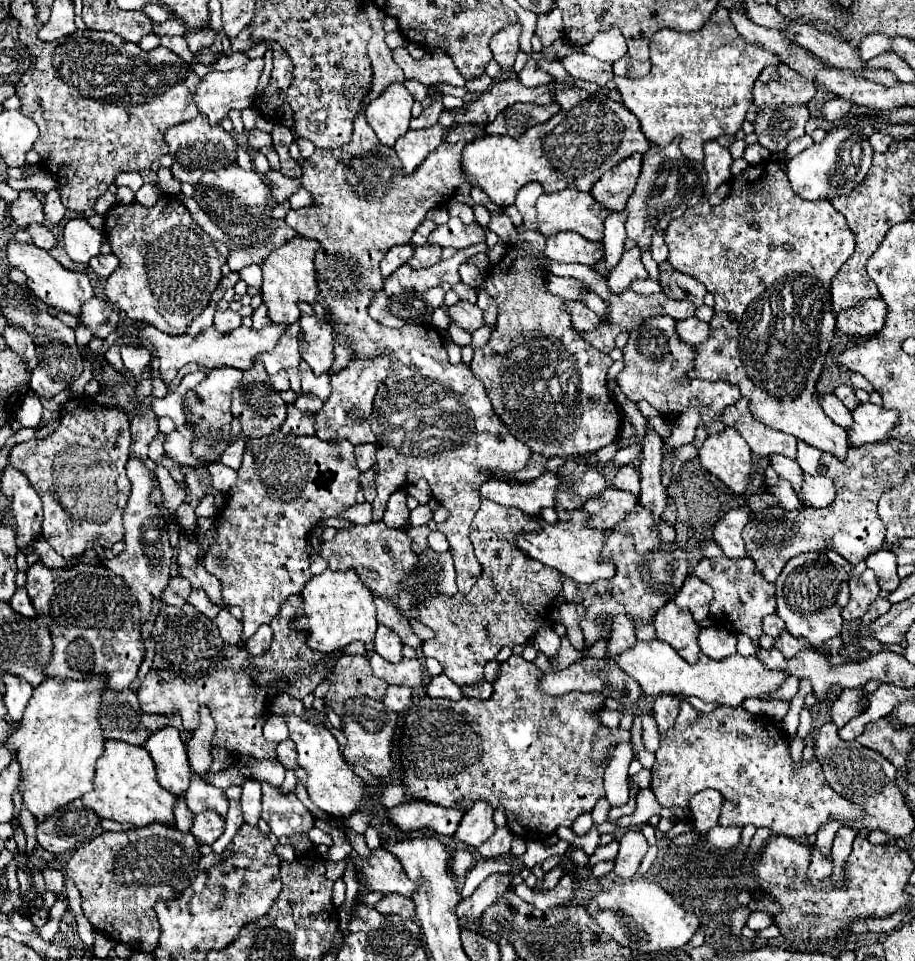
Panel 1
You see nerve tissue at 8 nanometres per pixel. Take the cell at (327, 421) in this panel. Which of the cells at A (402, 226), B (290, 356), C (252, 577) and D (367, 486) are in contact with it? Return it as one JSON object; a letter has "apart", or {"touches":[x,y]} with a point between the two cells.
{"A":{"touches":[376,390]},"B":"apart","C":{"touches":[335,440]},"D":"apart"}

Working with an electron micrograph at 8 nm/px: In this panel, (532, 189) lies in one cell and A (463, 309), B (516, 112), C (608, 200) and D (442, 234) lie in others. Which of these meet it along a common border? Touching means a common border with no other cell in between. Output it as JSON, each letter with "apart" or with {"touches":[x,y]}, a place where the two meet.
{"A":"apart","B":"apart","C":"apart","D":"apart"}

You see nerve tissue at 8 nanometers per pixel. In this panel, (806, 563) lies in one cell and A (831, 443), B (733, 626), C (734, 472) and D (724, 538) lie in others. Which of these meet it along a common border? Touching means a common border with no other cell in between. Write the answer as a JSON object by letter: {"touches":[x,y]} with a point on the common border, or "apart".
{"A":"apart","B":{"touches":[775,597]},"C":"apart","D":"apart"}

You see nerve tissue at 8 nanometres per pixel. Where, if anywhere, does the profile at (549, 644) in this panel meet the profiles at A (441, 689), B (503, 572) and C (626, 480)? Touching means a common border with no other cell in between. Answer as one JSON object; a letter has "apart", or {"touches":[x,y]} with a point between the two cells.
{"A":"apart","B":{"touches":[535,632]},"C":"apart"}

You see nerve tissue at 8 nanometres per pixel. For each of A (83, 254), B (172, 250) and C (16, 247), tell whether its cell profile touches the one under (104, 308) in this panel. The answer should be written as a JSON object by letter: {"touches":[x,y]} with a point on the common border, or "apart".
{"A":"apart","B":{"touches":[115,307]},"C":{"touches":[82,304]}}

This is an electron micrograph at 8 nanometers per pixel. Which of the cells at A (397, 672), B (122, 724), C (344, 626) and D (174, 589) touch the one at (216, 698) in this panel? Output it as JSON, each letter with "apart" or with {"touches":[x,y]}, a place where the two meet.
{"A":{"touches":[373,671]},"B":{"touches":[163,713]},"C":{"touches":[304,633]},"D":{"touches":[175,605]}}

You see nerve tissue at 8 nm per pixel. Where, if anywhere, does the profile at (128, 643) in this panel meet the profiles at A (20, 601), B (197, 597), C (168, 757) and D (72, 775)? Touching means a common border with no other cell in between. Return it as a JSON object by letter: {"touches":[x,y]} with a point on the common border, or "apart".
{"A":{"touches":[32,602]},"B":"apart","C":"apart","D":{"touches":[81,679]}}

